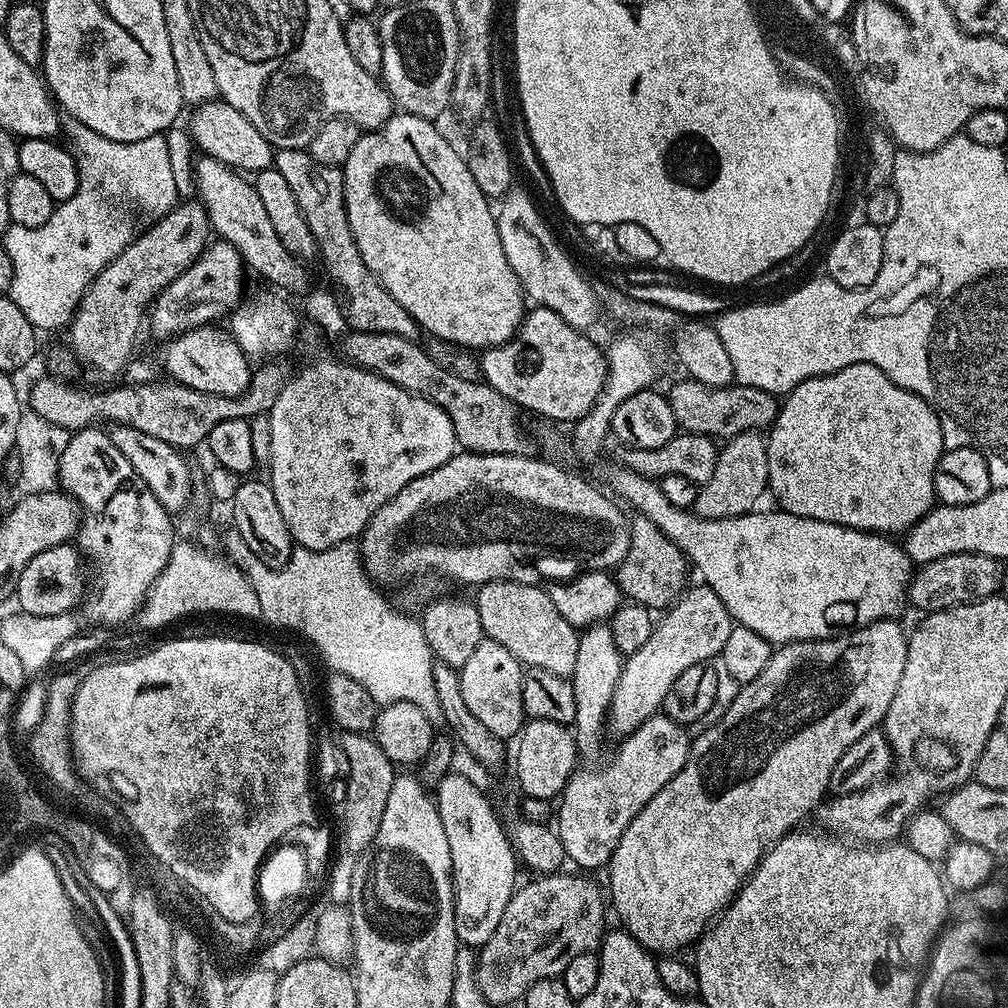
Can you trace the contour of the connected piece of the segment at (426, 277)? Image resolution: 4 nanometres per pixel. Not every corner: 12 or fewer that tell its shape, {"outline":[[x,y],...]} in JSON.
{"outline":[[431,120],[342,166],[362,262],[428,336],[526,315],[496,213]]}

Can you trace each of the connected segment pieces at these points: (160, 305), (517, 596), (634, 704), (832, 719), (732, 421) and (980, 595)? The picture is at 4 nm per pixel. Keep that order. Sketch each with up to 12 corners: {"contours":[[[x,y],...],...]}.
{"contours":[[[227,240],[152,301],[160,342],[240,307],[244,261]],[[543,587],[475,589],[485,637],[524,668],[571,677],[580,632]],[[689,587],[626,657],[607,727],[629,736],[690,666],[715,661],[732,615]],[[895,619],[779,645],[608,860],[695,945],[880,728]],[[683,379],[666,395],[685,432],[767,430],[777,397],[737,383]],[[950,554],[915,569],[907,603],[927,614],[1001,591],[1001,561]]]}

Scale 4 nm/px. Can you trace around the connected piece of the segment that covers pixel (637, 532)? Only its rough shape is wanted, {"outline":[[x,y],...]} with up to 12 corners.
{"outline":[[650,518],[630,524],[614,569],[631,603],[667,609],[690,565]]}

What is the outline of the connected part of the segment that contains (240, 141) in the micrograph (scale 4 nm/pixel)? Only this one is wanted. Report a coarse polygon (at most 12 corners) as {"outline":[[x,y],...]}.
{"outline":[[199,105],[192,140],[244,174],[273,167],[274,149],[234,106]]}

